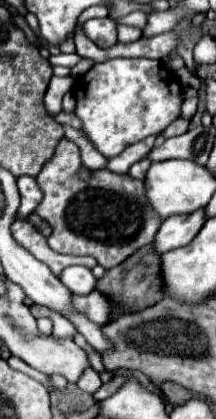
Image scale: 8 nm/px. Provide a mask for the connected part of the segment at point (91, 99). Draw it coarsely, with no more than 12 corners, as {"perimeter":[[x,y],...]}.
{"perimeter":[[120,57],[76,79],[80,131],[106,159],[180,117],[162,61]]}

